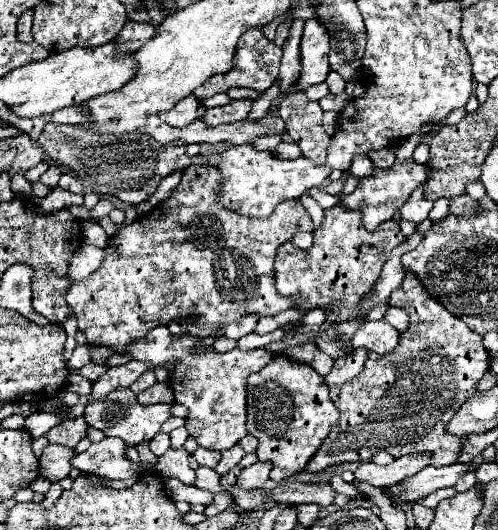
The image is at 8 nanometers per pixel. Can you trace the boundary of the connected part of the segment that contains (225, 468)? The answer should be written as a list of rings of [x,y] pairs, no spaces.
[[[234,445],[232,449],[226,449],[224,453],[222,453],[222,459],[220,459],[220,463],[218,463],[218,467],[214,469],[218,475],[224,475],[224,473],[228,473],[234,465],[238,465],[238,461],[244,457],[244,449],[240,447],[240,445]]]

